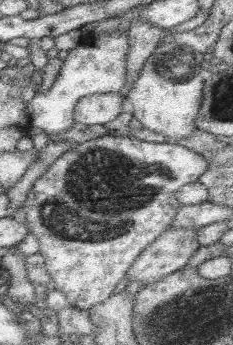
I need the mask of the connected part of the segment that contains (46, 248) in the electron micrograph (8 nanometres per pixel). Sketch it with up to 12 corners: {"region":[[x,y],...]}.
{"region":[[109,133],[23,205],[55,287],[89,310],[209,171]]}

